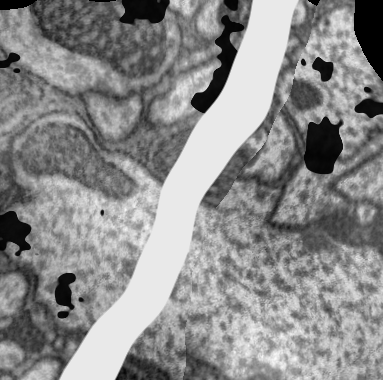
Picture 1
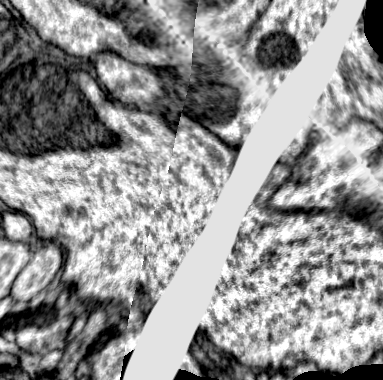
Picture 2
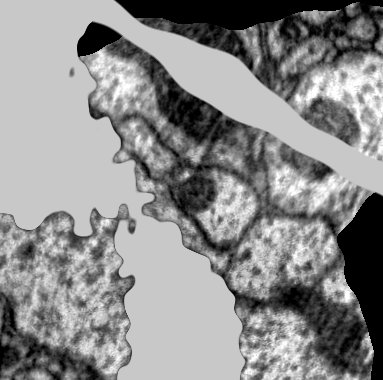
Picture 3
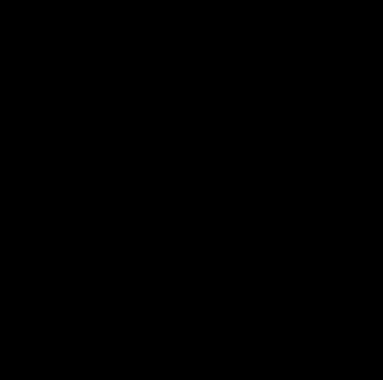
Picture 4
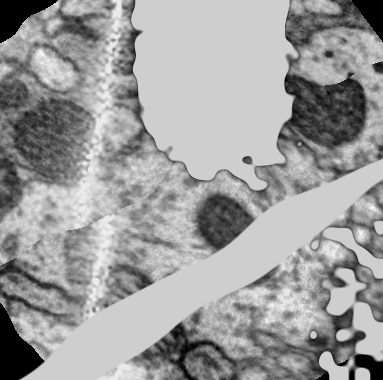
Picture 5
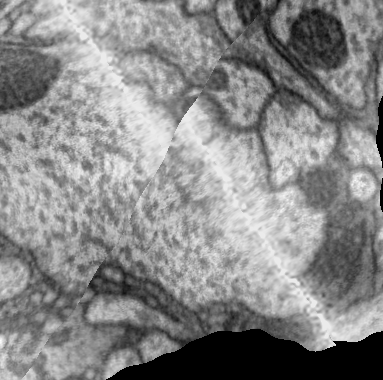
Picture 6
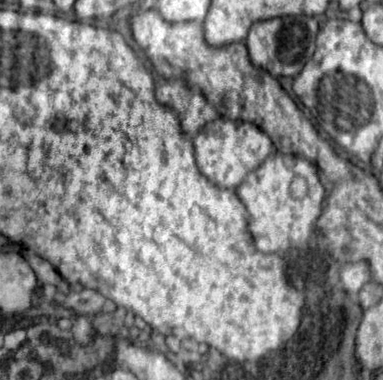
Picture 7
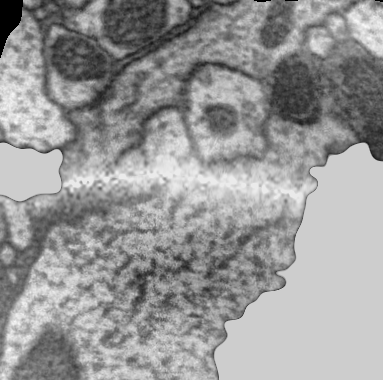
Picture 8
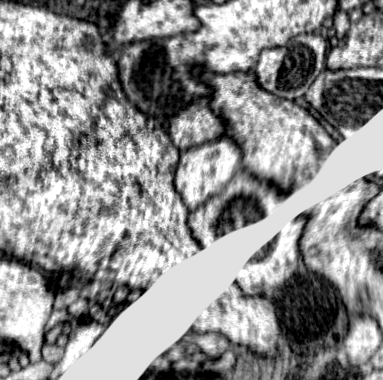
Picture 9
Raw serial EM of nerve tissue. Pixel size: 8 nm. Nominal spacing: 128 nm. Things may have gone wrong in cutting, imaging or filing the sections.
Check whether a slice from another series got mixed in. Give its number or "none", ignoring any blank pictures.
5

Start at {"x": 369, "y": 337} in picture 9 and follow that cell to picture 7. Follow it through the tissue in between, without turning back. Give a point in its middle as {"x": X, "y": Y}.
{"x": 354, "y": 276}

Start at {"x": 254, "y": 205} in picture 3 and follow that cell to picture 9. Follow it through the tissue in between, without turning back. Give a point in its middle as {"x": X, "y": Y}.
{"x": 197, "y": 173}

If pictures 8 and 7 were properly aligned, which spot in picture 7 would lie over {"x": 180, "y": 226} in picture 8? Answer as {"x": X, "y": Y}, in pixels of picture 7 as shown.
{"x": 140, "y": 159}

